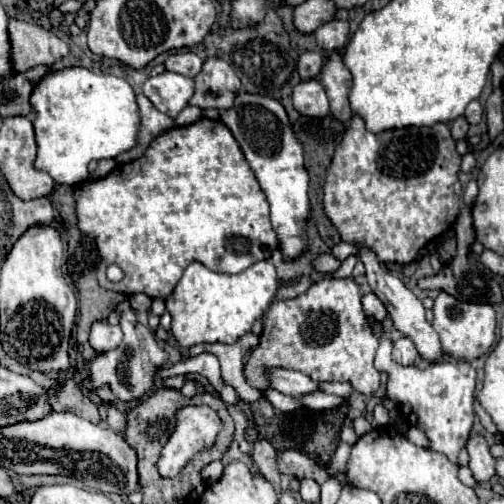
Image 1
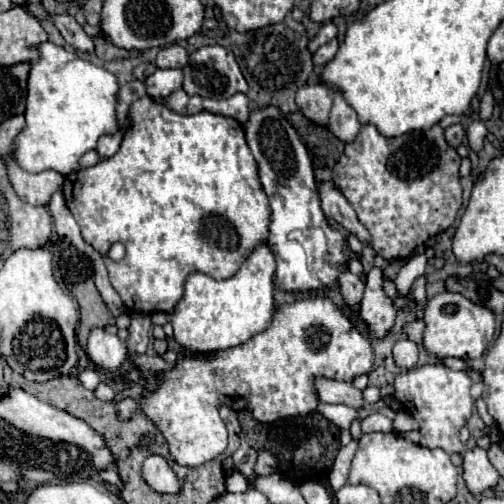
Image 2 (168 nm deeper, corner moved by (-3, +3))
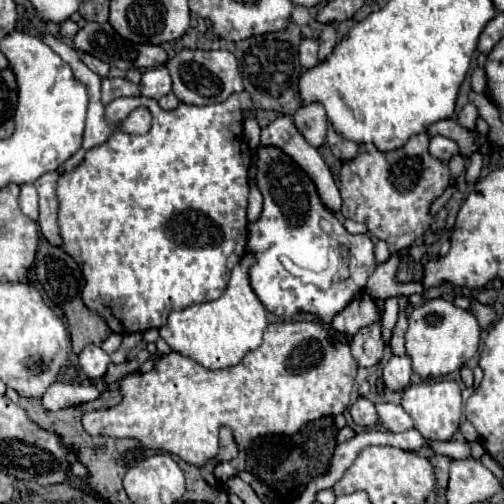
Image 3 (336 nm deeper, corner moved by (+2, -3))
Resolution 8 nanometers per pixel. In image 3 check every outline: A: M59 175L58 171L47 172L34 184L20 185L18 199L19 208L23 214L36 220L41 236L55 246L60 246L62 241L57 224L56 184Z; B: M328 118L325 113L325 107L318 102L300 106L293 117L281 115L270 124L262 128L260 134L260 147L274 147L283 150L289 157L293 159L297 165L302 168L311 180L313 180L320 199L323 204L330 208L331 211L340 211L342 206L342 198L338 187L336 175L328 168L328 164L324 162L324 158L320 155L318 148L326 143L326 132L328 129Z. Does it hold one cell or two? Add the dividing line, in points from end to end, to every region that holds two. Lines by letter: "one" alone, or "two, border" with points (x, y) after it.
A: two, border (34, 184), (37, 192), (38, 207), (36, 221)
B: two, border (293, 117), (292, 120), (296, 129), (317, 149)

